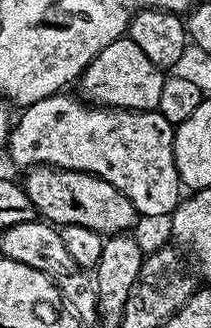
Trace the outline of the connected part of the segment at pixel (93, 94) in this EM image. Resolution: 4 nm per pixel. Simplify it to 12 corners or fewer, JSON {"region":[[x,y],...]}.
{"region":[[123,35],[76,85],[95,107],[157,110],[164,73]]}

